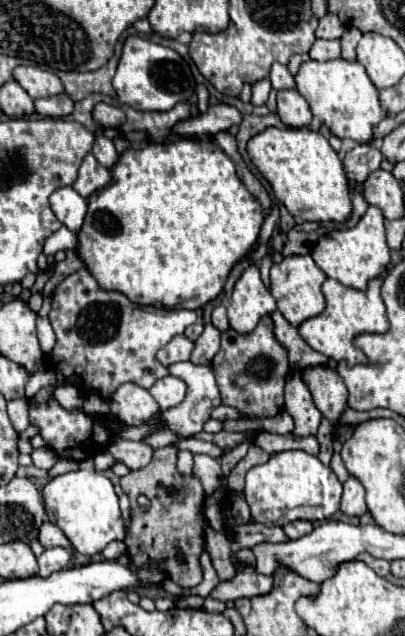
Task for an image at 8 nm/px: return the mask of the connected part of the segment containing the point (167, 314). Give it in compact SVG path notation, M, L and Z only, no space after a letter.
M81 267L57 285L51 299L49 321L57 335L57 345L53 353L47 355L47 361L55 369L59 385L85 385L85 391L99 391L109 399L123 383L151 389L157 379L169 375L155 353L175 335L183 335L185 327L197 321L197 313L189 309L173 311L165 307L139 307L123 293L103 291L91 273Z

